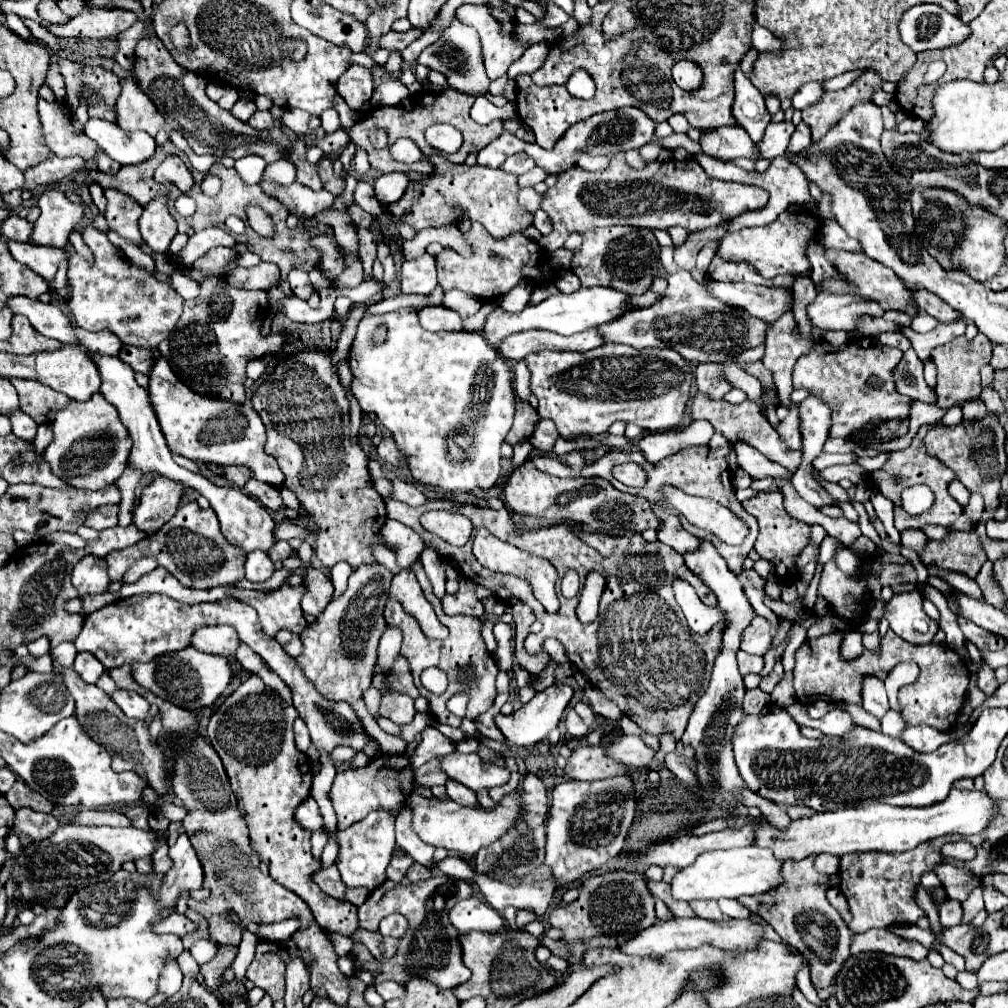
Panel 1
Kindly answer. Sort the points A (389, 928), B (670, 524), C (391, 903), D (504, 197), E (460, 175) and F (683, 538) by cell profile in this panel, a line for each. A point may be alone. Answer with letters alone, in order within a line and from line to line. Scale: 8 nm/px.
A
B F
C
D E

